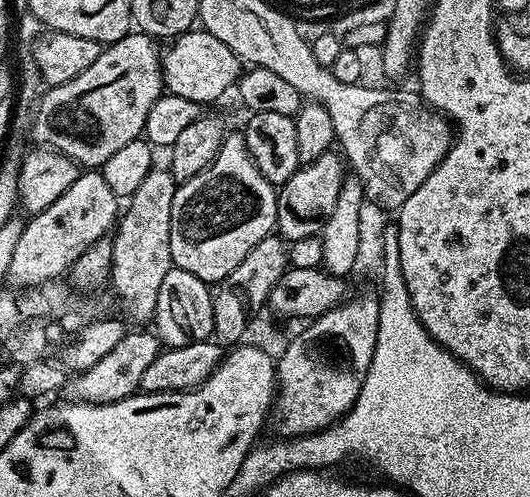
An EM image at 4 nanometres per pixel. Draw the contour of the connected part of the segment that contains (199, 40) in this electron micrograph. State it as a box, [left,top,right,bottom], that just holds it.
[162,30,241,106]

